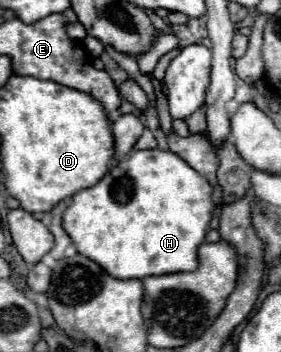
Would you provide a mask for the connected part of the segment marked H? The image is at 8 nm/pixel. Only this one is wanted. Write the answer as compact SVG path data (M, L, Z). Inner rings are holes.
M155 147L125 155L97 185L77 191L63 213L63 227L77 251L93 259L115 279L143 279L149 275L195 271L199 265L197 249L205 241L211 215L213 203L209 181L177 153Z

